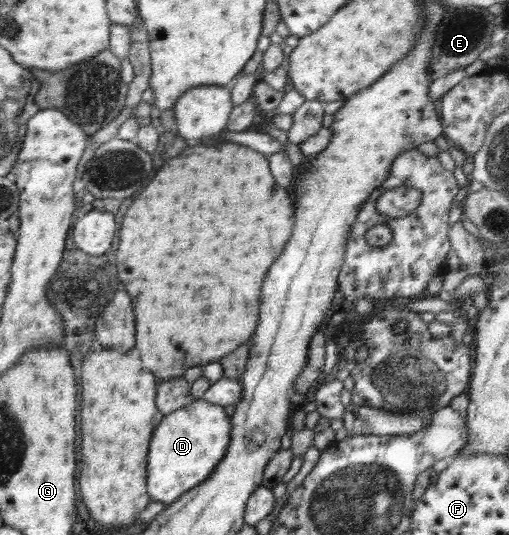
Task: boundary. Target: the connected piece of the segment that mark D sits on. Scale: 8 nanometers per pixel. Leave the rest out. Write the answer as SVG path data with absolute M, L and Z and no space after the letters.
M196 399L191 405L184 406L183 409L176 410L174 413L168 414L168 418L164 418L164 426L160 426L160 430L156 430L156 438L152 438L152 454L148 454L148 494L152 494L152 498L156 498L158 502L174 502L180 494L188 492L191 488L202 484L203 480L206 480L208 476L212 474L212 471L217 468L219 462L224 458L226 449L230 444L231 439L231 417L224 412L224 407L210 402L202 402L200 399Z

